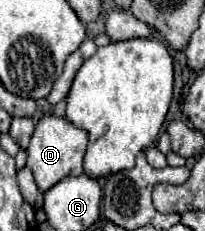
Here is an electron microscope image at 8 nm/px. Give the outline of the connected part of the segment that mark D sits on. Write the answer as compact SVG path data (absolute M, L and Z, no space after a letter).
M44 116L32 134L30 146L26 148L28 152L28 162L26 166L32 170L34 180L38 184L38 190L50 190L60 182L60 178L66 176L80 176L84 172L82 160L88 144L88 134L76 126L72 126L66 118L56 118L56 116Z

